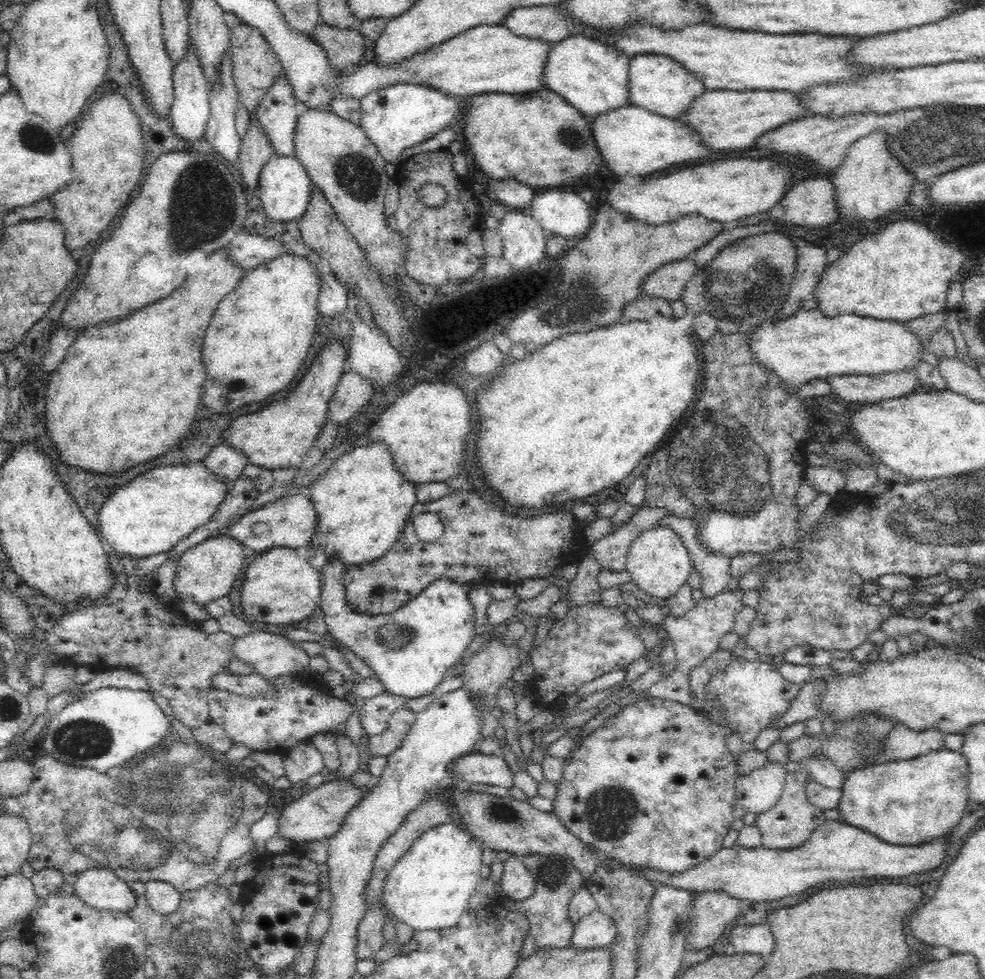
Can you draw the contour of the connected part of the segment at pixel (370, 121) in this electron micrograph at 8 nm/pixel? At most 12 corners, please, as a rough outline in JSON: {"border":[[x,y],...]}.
{"border":[[392,84],[359,100],[386,162],[461,122],[467,100]]}

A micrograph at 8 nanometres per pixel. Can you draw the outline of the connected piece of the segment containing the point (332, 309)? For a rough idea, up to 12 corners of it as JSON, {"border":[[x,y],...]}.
{"border":[[333,271],[319,277],[318,314],[347,308],[347,288]]}

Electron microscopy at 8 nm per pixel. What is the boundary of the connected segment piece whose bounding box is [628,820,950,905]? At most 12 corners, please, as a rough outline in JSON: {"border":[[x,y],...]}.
{"border":[[822,822],[793,849],[722,847],[652,886],[750,905],[824,880],[938,868],[948,838],[888,844]]}

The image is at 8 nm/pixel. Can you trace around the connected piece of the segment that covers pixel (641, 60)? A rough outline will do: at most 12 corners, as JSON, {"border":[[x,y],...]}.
{"border":[[663,54],[629,60],[628,100],[678,119],[706,91]]}

